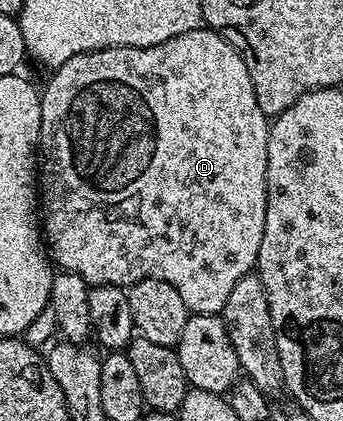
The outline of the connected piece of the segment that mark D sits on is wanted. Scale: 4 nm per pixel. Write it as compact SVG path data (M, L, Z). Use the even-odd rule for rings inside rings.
M203 26L196 30L188 30L184 34L176 34L174 38L168 38L168 42L160 42L156 46L147 48L101 48L95 52L76 54L72 58L68 58L68 62L64 62L59 68L53 69L51 76L54 77L47 82L46 89L43 87L40 92L42 97L40 223L44 229L44 243L53 263L63 272L80 275L90 286L111 284L117 288L129 289L130 285L141 280L163 280L176 286L176 294L180 294L180 298L184 298L184 306L190 309L191 313L200 316L221 313L224 302L228 302L228 294L232 294L232 289L236 287L236 282L240 282L240 278L244 278L244 274L255 271L260 254L260 242L264 238L264 218L266 217L266 175L268 174L268 138L270 137L271 121L266 112L260 110L260 102L256 102L256 90L252 86L252 78L248 74L248 66L242 53L235 50L219 32L214 32L211 28Z

